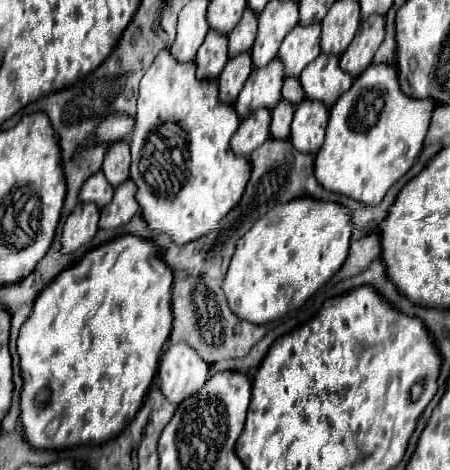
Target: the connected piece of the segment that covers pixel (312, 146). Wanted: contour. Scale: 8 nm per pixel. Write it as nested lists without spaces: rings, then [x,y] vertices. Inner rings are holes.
[[[304,99],[300,105],[296,105],[290,131],[292,145],[296,145],[296,149],[300,149],[302,153],[316,155],[320,145],[324,143],[326,123],[328,123],[328,107],[320,101]]]

